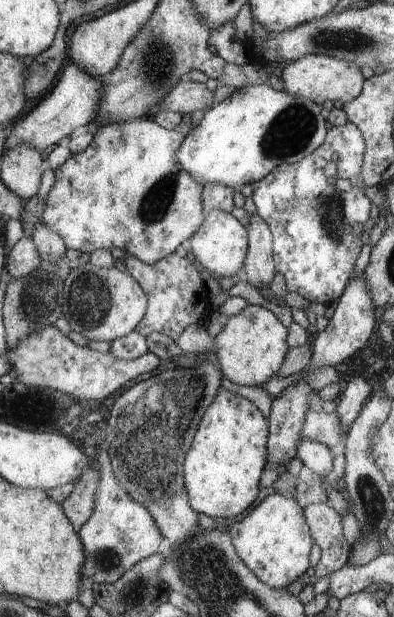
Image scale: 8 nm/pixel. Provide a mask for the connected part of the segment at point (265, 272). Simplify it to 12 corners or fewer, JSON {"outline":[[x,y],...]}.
{"outline":[[250,215],[243,278],[256,291],[276,277],[268,224]]}

